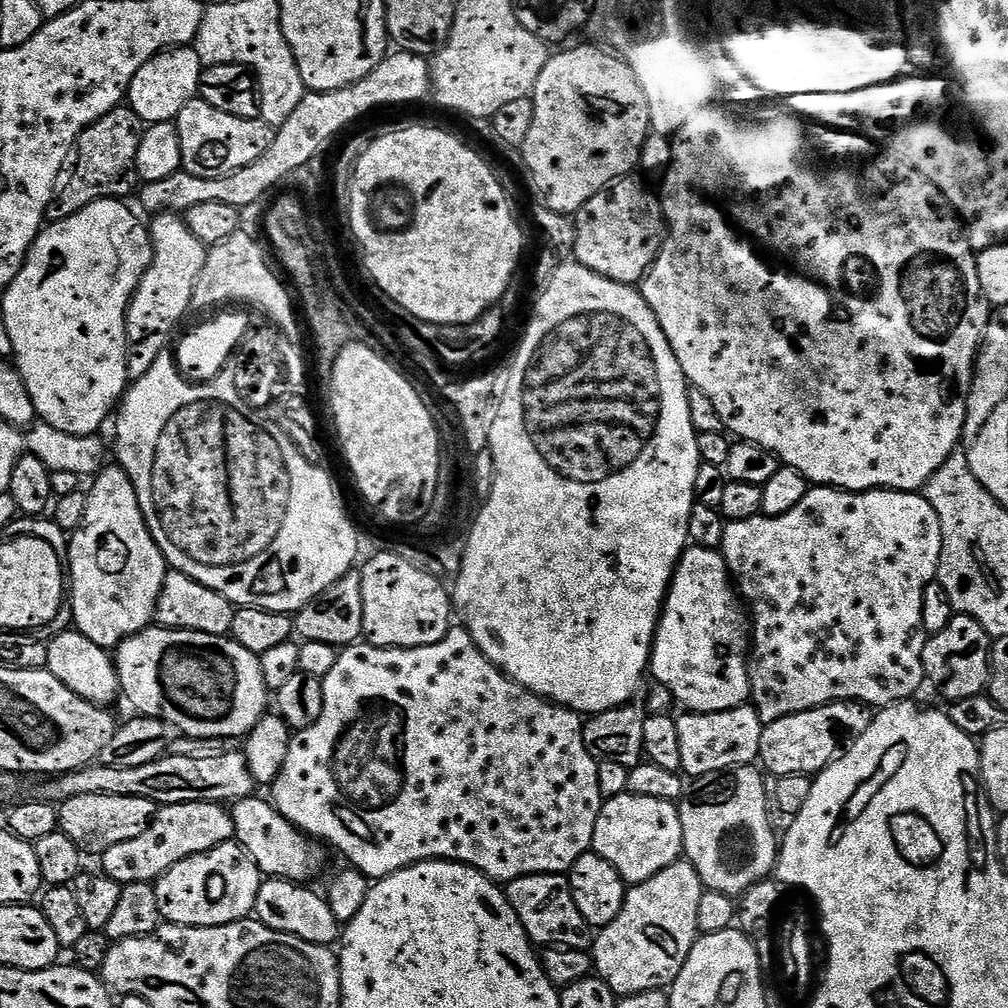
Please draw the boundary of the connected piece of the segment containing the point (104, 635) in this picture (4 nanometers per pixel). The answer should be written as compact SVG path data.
M105 466L96 473L91 484L92 489L87 489L86 492L87 500L85 502L84 520L81 522L80 527L71 533L70 539L72 539L72 545L68 548L68 560L66 556L66 572L70 577L70 602L72 598L72 620L76 623L73 624L75 631L81 632L86 638L90 638L90 642L94 642L100 648L115 650L126 638L144 631L145 628L149 627L155 621L158 594L162 594L162 582L170 569L164 560L163 554L158 550L158 546L154 542L150 530L146 526L144 515L138 506L138 494L134 490L130 478L124 473L123 468L119 466L113 466L113 468L111 466Z

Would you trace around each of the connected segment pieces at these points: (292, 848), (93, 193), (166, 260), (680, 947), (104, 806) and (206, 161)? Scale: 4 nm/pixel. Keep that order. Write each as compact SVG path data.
M253 794L231 805L230 811L236 831L235 843L244 849L244 853L259 866L265 877L291 880L293 884L308 882L319 870L325 849L313 837L295 828L267 799L259 800L258 796Z
M127 106L116 108L106 114L98 122L94 122L76 140L74 149L74 164L72 181L68 184L68 192L74 199L53 202L48 206L47 219L55 222L74 212L80 211L81 202L91 202L101 198L125 198L132 192L132 183L137 183L136 155L138 142L146 125L134 114L134 110Z
M160 214L153 220L156 221L150 224L152 260L128 303L126 314L126 370L129 381L142 378L142 374L154 366L158 354L169 347L168 335L187 314L188 307L194 304L198 281L204 276L204 263L208 257L206 245L190 234L179 215Z
M686 858L676 860L646 882L631 885L624 893L624 905L618 918L595 933L590 949L595 975L604 980L606 986L610 986L610 990L620 998L643 992L658 992L671 986L697 942L698 902L705 891L704 884L698 878L698 870L694 870Z
M82 794L78 798L70 798L59 805L58 811L59 831L65 832L79 846L81 853L102 854L110 850L110 846L118 846L118 842L130 842L130 838L138 838L138 834L146 834L150 822L157 814L158 806L146 798Z
M199 98L188 103L174 123L179 163L194 178L222 178L250 166L266 154L274 135L273 129L259 118L234 118L234 114L222 114L222 110L214 110L214 106Z

